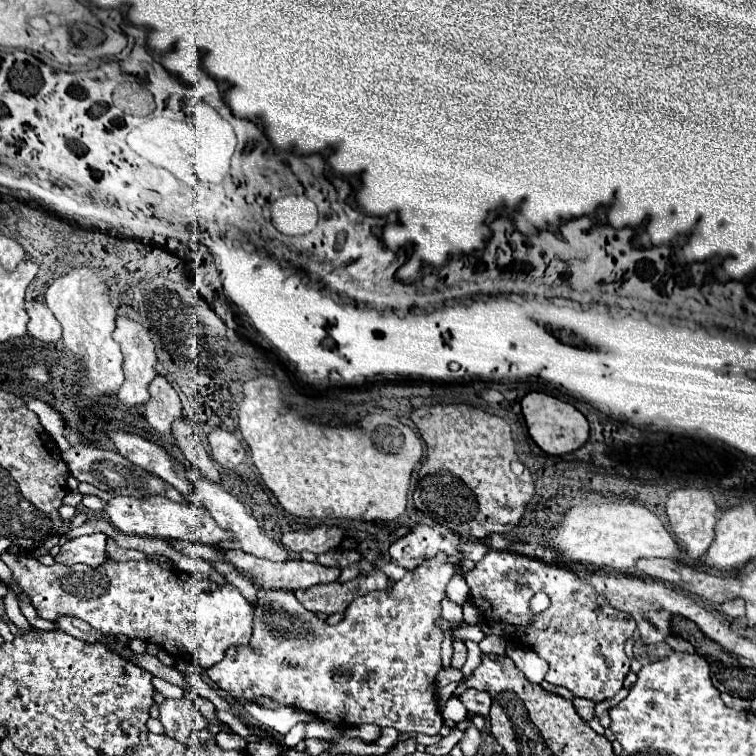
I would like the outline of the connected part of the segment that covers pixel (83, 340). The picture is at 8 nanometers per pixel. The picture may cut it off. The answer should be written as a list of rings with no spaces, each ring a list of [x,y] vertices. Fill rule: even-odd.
[[[87,266],[73,268],[65,276],[53,280],[45,290],[45,300],[53,316],[63,326],[63,346],[83,362],[85,382],[81,394],[91,400],[99,394],[117,394],[123,384],[123,356],[119,344],[111,338],[115,330],[115,308],[101,276]]]

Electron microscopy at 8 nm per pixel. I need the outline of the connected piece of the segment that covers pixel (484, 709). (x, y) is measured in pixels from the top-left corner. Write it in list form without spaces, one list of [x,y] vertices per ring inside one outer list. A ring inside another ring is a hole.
[[[465,690],[461,696],[461,702],[465,704],[469,714],[479,714],[479,716],[489,716],[489,708],[491,708],[491,696],[487,692],[479,692],[479,690]]]

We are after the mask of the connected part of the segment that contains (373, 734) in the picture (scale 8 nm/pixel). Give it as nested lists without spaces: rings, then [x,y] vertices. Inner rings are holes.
[[[375,724],[355,726],[355,738],[363,740],[363,742],[375,742],[379,736],[381,736],[381,728]]]

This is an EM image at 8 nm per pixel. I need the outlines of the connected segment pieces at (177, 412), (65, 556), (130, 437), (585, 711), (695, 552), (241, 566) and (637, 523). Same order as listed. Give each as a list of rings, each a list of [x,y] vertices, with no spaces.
[[[155,376],[149,386],[149,402],[145,404],[145,418],[147,422],[167,434],[171,432],[171,424],[175,418],[181,416],[181,400],[173,386],[165,380],[165,376]]]
[[[91,534],[91,536],[79,536],[65,546],[61,546],[59,554],[55,556],[55,562],[59,564],[87,564],[91,568],[101,566],[101,562],[107,558],[107,538],[105,534]]]
[[[111,430],[105,434],[107,434],[107,438],[115,438],[111,442],[117,448],[117,452],[123,454],[123,458],[131,460],[135,466],[145,468],[147,472],[157,474],[159,478],[163,478],[165,482],[175,486],[179,492],[183,492],[183,494],[191,492],[191,484],[187,484],[187,480],[181,480],[175,474],[175,470],[173,470],[175,460],[161,446],[147,442],[137,434],[123,432],[123,430]]]
[[[573,698],[573,706],[575,706],[575,710],[579,712],[579,716],[581,718],[585,718],[585,722],[591,722],[591,718],[593,718],[593,710],[595,710],[595,704],[591,702],[591,700],[585,700],[585,698]]]
[[[679,488],[673,490],[667,498],[667,516],[671,524],[671,532],[675,534],[679,546],[685,550],[689,558],[699,558],[707,552],[715,536],[715,522],[717,522],[717,504],[709,490],[699,488]]]
[[[219,550],[219,554],[231,562],[247,580],[251,580],[259,588],[285,588],[285,590],[299,590],[299,588],[309,588],[315,584],[329,584],[335,582],[341,574],[339,568],[331,566],[321,566],[319,562],[299,562],[299,560],[287,560],[287,562],[271,562],[271,560],[261,560],[251,554],[245,554],[241,550]]]
[[[593,504],[571,508],[545,538],[557,548],[563,560],[609,566],[613,570],[631,570],[639,558],[679,560],[681,550],[661,520],[639,504]]]

